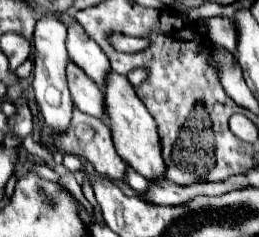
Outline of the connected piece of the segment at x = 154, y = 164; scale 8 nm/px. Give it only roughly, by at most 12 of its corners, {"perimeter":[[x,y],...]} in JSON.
{"perimeter":[[108,72],[116,152],[150,180],[164,162],[156,122],[126,76]]}

